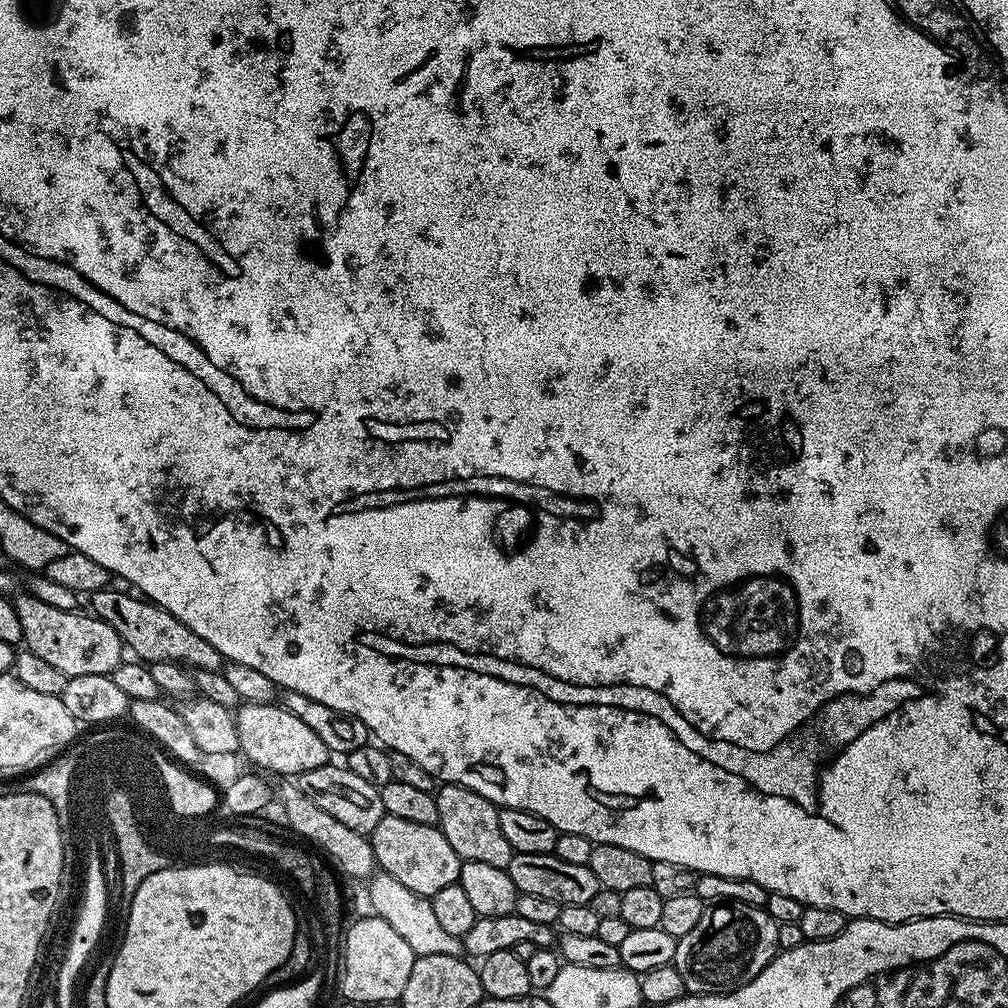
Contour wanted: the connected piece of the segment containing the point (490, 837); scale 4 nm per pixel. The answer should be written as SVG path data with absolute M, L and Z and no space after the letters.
M441 783L434 795L438 802L438 827L442 830L442 834L446 834L446 842L450 842L450 846L454 846L454 854L458 854L461 861L487 862L490 866L507 868L514 853L510 842L506 842L506 838L502 838L502 825L498 823L500 808L486 798L482 798L482 794L478 794L461 784Z

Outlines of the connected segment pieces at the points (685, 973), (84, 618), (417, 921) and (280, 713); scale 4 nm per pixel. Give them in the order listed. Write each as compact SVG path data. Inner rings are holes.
M716 902L705 907L698 926L690 930L682 939L676 941L676 959L674 961L678 974L682 974L682 982L686 982L688 992L692 994L715 994L730 992L750 982L774 959L780 943L778 930L780 925L763 908L756 908L752 904L742 902Z
M17 595L14 600L18 622L22 622L23 643L27 651L38 654L38 658L62 670L62 674L69 677L82 674L111 676L114 669L125 659L124 641L120 639L114 626L102 622L95 614L87 611L84 613L83 610L58 610L58 606L46 606L46 602L36 596L23 595Z
M377 871L367 881L366 887L368 887L368 904L372 907L369 909L378 918L386 921L405 940L406 946L410 946L410 950L416 957L426 954L465 955L463 939L449 934L434 918L434 906L429 897L414 894L414 890L402 886L402 882L398 882L398 878L382 871Z
M241 703L234 712L239 751L243 759L257 764L265 773L277 772L280 778L298 778L303 772L318 770L318 766L329 763L330 753L326 742L302 722L294 713L279 703L245 704Z

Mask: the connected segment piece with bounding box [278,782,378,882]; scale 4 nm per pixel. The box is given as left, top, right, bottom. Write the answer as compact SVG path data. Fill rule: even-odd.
M284 782L278 788L278 800L281 800L284 814L291 828L304 840L317 844L319 851L326 857L327 863L341 877L349 876L352 880L367 881L377 871L378 865L374 858L372 841L368 836L358 834L358 830L351 830L338 819L331 817L326 810L310 801L308 795L301 791L299 785L294 782ZM328 855L328 856L327 856ZM344 875L344 876L343 876Z

